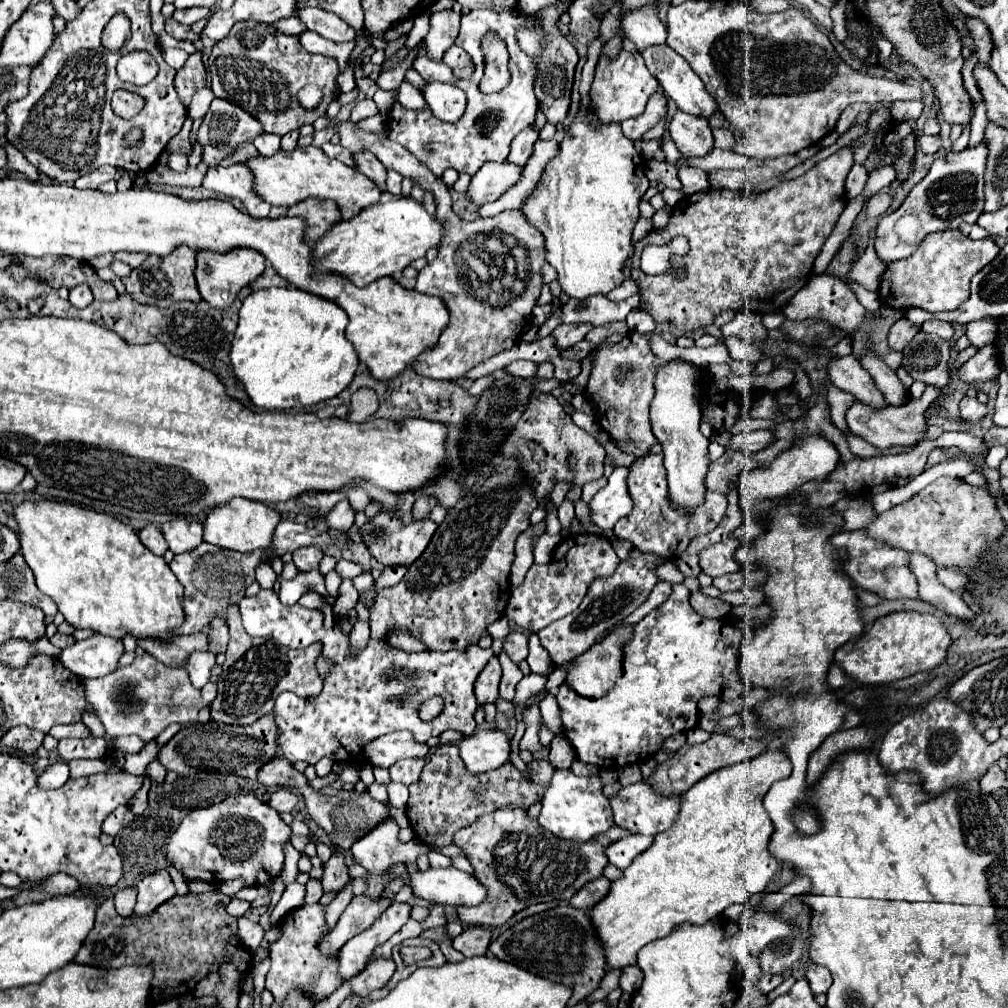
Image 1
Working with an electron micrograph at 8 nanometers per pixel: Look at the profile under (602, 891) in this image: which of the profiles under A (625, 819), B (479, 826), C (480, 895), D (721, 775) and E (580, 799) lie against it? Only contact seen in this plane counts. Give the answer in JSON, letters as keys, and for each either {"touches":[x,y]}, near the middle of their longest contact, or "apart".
{"A":"apart","B":{"touches":[584,885]},"C":"apart","D":{"touches":[603,898]},"E":"apart"}

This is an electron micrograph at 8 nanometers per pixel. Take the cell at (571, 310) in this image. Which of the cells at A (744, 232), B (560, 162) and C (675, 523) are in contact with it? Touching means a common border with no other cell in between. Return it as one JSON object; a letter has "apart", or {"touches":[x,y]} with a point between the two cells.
{"A":{"touches":[642,299]},"B":{"touches":[587,296]},"C":"apart"}

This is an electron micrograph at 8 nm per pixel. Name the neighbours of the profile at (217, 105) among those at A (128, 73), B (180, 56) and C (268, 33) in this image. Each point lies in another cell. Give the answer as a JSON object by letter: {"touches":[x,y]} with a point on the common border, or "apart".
{"A":"apart","B":"apart","C":{"touches":[243,109]}}

